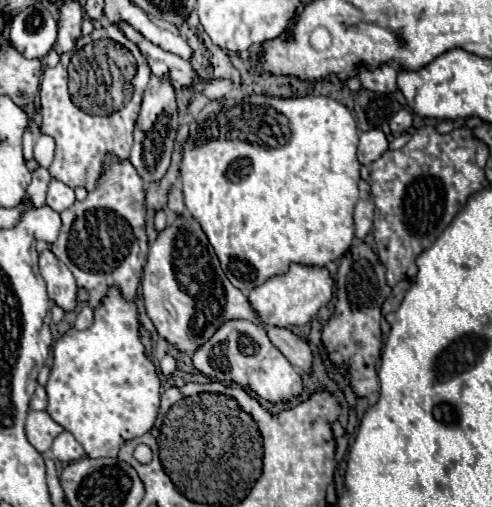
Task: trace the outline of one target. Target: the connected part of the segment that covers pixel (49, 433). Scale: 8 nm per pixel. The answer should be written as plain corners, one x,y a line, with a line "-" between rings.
28,412
28,420
26,420
26,436
28,436
28,442
40,452
44,454
54,438
62,432
64,428
58,426
46,412

